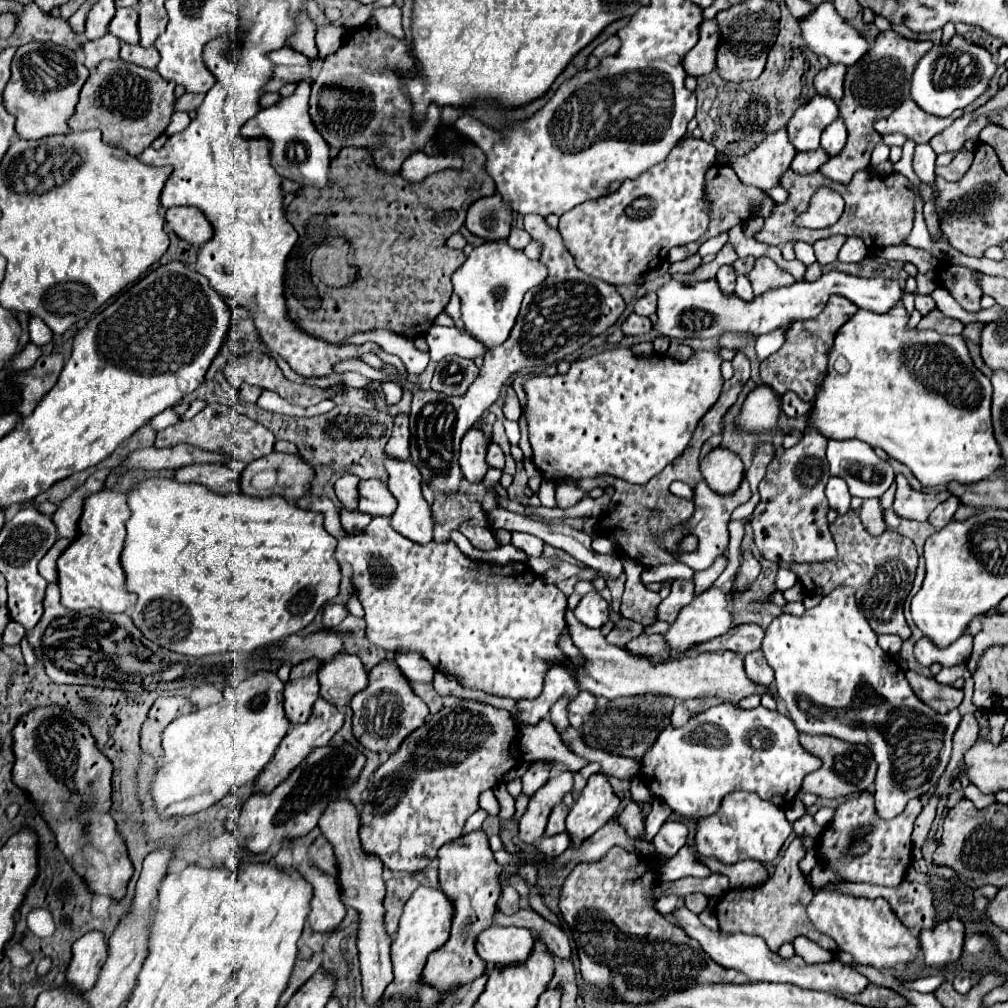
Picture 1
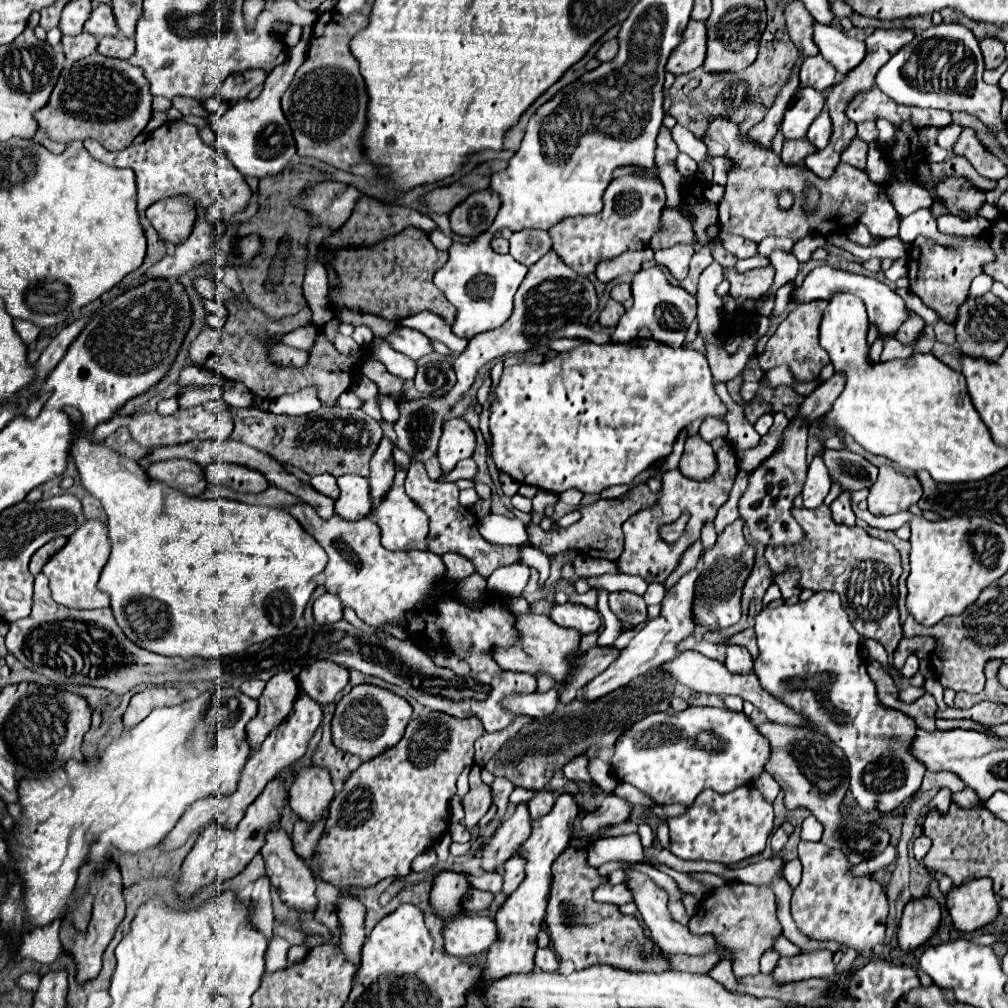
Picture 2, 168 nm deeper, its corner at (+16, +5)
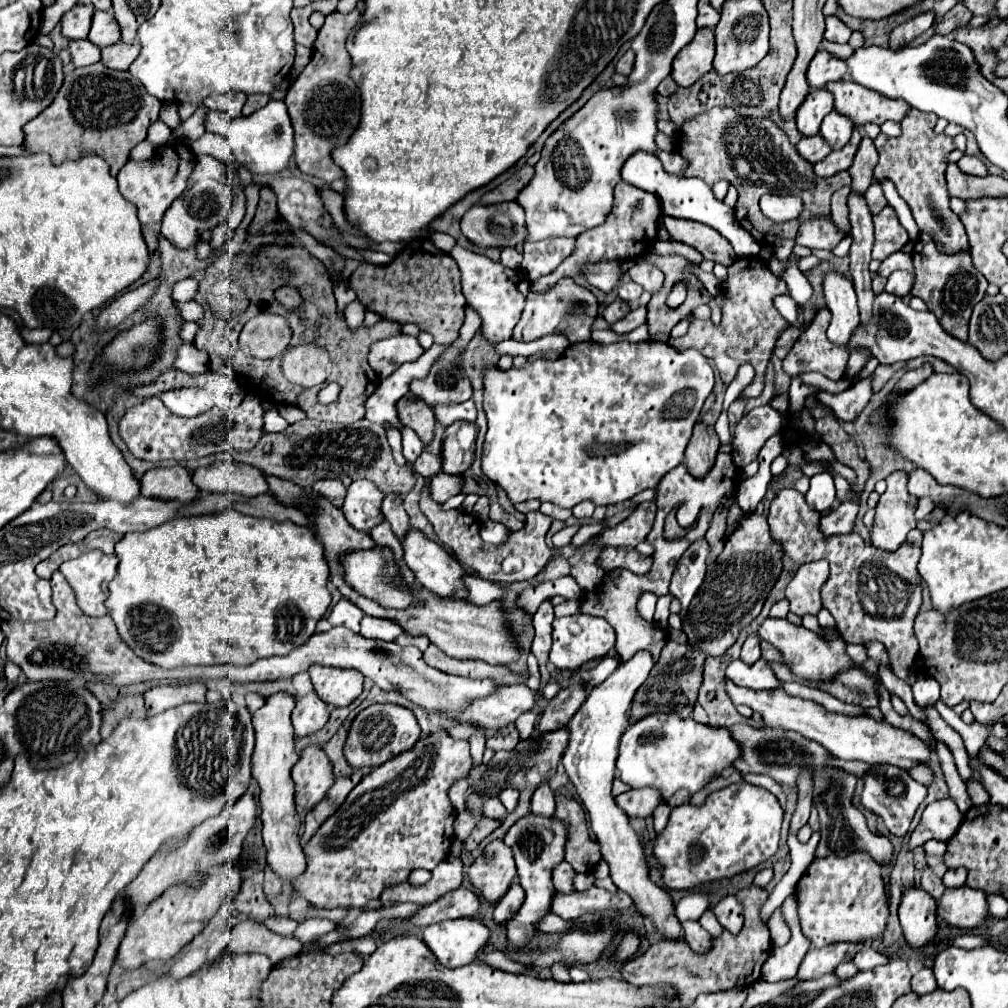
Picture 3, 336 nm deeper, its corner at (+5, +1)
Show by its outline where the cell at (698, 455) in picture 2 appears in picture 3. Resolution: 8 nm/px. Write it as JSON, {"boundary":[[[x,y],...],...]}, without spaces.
{"boundary":[[[697,422],[693,428],[693,436],[685,450],[685,466],[691,476],[701,478],[711,470],[715,462],[715,454],[719,450],[719,438],[711,426]]]}

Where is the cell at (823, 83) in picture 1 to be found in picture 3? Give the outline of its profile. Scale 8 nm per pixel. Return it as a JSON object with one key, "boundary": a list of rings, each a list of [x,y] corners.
{"boundary":[[[819,50],[815,54],[815,58],[811,60],[809,70],[807,70],[807,80],[813,88],[823,88],[827,82],[843,80],[845,76],[847,76],[845,62],[825,50]]]}

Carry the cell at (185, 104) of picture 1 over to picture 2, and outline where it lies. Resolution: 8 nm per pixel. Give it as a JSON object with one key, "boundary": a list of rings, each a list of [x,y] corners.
{"boundary":[[[176,96],[172,98],[172,106],[178,108],[182,114],[194,114],[194,116],[208,116],[210,112],[202,106],[202,102],[186,96]]]}

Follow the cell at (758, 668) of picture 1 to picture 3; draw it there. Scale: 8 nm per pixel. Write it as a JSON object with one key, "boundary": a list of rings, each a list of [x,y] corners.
{"boundary":[[[749,634],[745,644],[743,644],[743,650],[741,650],[741,660],[745,664],[755,664],[759,658],[761,658],[761,648],[759,648],[759,636],[757,634]]]}

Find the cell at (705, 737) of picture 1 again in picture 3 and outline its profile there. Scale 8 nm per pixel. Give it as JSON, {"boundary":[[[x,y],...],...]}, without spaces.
{"boundary":[[[649,714],[647,718],[641,718],[635,724],[629,724],[627,730],[621,736],[619,742],[619,756],[617,756],[617,770],[625,784],[631,788],[643,788],[653,786],[659,788],[663,798],[671,798],[675,790],[687,788],[691,794],[701,790],[709,780],[717,778],[725,768],[731,766],[731,762],[739,756],[739,746],[735,746],[735,740],[725,728],[713,728],[697,724],[693,718],[681,718],[675,714]]]}

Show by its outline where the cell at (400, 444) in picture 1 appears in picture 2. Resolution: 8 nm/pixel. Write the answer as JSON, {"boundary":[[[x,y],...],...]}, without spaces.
{"boundary":[[[382,436],[370,460],[370,490],[374,500],[380,500],[388,492],[388,486],[392,486],[392,478],[396,474],[392,450],[394,450],[392,440],[388,436]]]}

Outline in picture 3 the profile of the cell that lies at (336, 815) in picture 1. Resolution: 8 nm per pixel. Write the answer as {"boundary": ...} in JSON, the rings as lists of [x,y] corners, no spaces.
{"boundary":[[[307,746],[291,768],[291,778],[295,782],[297,806],[311,810],[333,784],[331,760],[319,746]]]}

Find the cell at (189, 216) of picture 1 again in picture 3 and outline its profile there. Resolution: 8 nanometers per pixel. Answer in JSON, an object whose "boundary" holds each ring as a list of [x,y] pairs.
{"boundary":[[[199,156],[195,168],[189,176],[185,194],[177,198],[171,208],[165,212],[161,222],[161,234],[177,248],[193,248],[199,242],[199,234],[213,230],[229,218],[231,210],[231,192],[227,186],[227,166],[215,156]]]}

